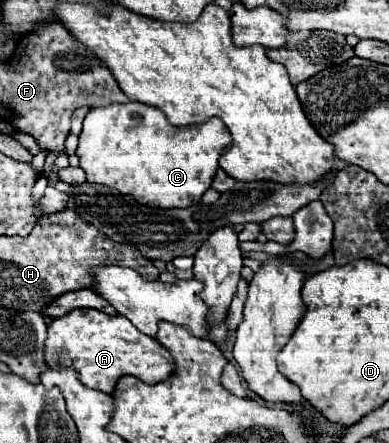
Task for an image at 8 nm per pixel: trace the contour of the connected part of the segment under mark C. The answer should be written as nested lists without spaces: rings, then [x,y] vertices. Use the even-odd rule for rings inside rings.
[[[128,102],[98,106],[88,112],[80,132],[76,156],[80,158],[80,168],[86,172],[88,182],[116,188],[120,194],[130,194],[136,202],[148,204],[152,208],[188,208],[200,202],[202,194],[210,188],[218,170],[220,154],[224,154],[228,146],[232,146],[232,136],[218,118],[198,126],[172,128],[162,110],[142,102]]]

